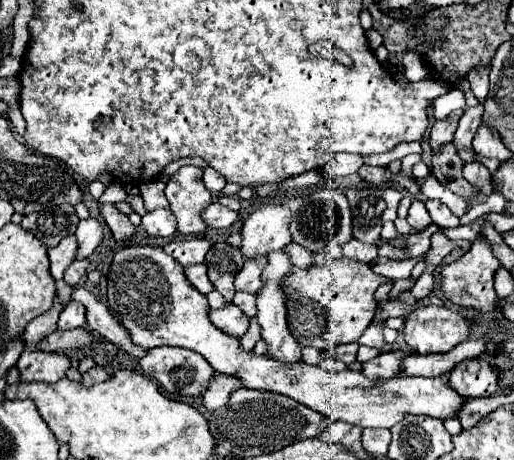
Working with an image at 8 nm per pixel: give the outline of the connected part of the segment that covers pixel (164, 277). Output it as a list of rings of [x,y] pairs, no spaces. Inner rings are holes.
[[[137,245],[121,249],[109,267],[107,279],[109,309],[113,317],[129,329],[133,343],[143,349],[153,349],[159,345],[191,349],[201,353],[217,373],[235,375],[243,387],[287,395],[313,411],[325,413],[333,421],[389,429],[403,421],[407,413],[421,413],[437,419],[455,417],[457,409],[465,401],[449,387],[447,377],[395,377],[391,381],[371,381],[361,371],[345,369],[341,373],[331,373],[319,365],[313,367],[303,361],[283,365],[271,355],[255,355],[253,351],[245,351],[237,337],[219,331],[211,323],[211,307],[207,297],[195,293],[195,287],[191,287],[185,279],[183,267],[161,247]]]

